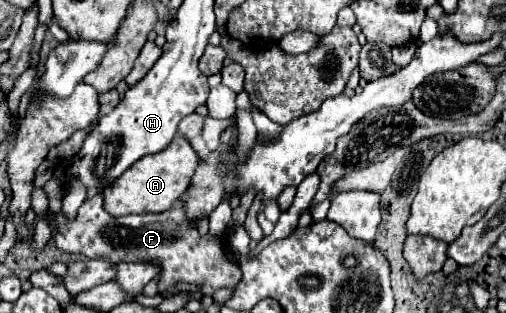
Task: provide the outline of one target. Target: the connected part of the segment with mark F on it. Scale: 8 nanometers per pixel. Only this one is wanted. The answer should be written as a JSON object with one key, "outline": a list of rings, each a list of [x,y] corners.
{"outline":[[[94,194],[92,198],[84,200],[72,222],[66,222],[62,210],[58,214],[48,212],[46,220],[48,226],[56,230],[54,236],[56,246],[64,252],[80,252],[86,258],[100,258],[112,264],[140,262],[140,260],[160,262],[162,266],[158,282],[160,292],[166,292],[176,282],[188,282],[192,286],[202,288],[204,294],[212,294],[222,286],[236,288],[236,284],[242,278],[240,266],[226,260],[224,242],[210,238],[210,234],[202,238],[198,234],[198,228],[192,230],[192,226],[184,222],[184,210],[180,210],[180,204],[174,204],[170,210],[160,214],[114,218],[102,208],[102,194]]]}

